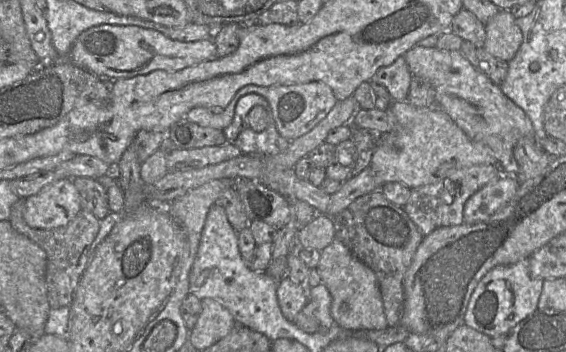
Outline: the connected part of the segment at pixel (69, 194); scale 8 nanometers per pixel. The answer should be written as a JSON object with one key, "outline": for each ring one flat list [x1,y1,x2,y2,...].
{"outline":[[59,179,25,199,24,219,39,229,66,226,82,210,78,189,72,179]]}

